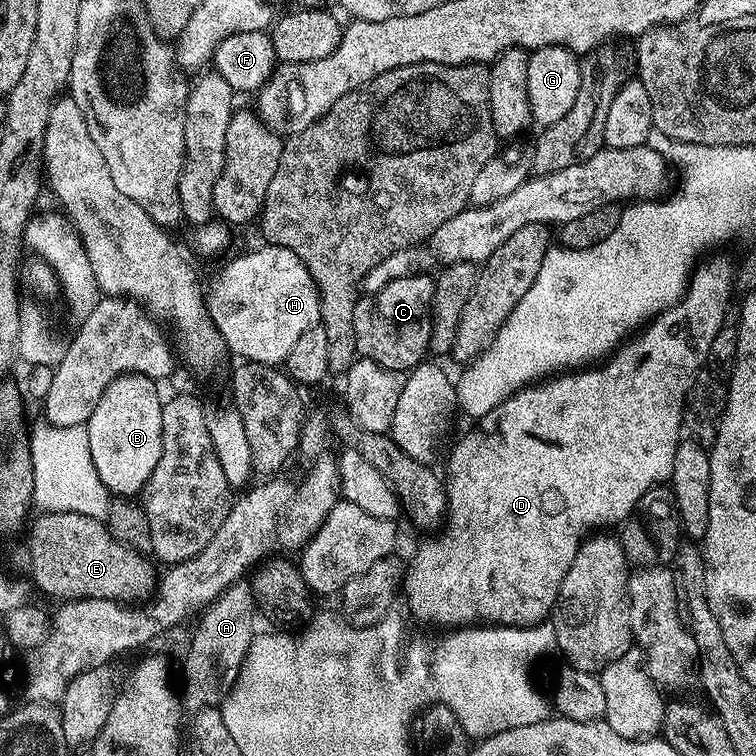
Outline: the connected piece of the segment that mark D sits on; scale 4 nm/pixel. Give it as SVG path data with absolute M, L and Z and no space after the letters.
M709 255L707 259L703 261L693 271L690 277L690 283L688 291L685 292L684 297L676 304L671 304L660 315L655 316L652 320L649 320L647 324L643 325L631 338L623 341L620 347L607 357L599 366L584 366L579 370L564 370L559 374L553 374L547 378L541 379L535 384L529 384L520 388L518 391L512 393L510 398L506 398L502 401L494 410L490 410L490 414L479 417L477 428L472 428L456 445L452 448L452 453L448 456L448 476L446 475L446 491L448 493L448 514L446 517L446 523L443 525L442 542L438 542L436 538L428 538L424 545L417 550L412 556L412 565L407 565L406 571L402 576L402 596L408 599L407 611L410 613L411 619L421 620L424 624L437 624L438 627L444 628L443 630L455 630L457 628L463 628L465 626L475 625L477 622L483 622L484 624L505 624L506 626L514 626L515 628L529 628L532 624L538 624L547 621L551 617L552 609L556 607L556 599L558 598L558 590L562 586L562 578L566 578L566 570L570 570L570 562L574 562L574 558L578 554L580 549L580 543L586 539L589 534L595 533L597 530L604 530L607 524L619 525L621 522L628 519L632 515L632 512L638 506L638 502L646 493L653 491L657 486L664 486L672 479L672 471L674 470L674 454L678 450L682 439L682 425L684 424L684 405L686 403L686 397L688 395L688 388L692 384L692 379L709 363L709 356L711 354L711 343L714 338L717 337L718 332L726 325L726 319L724 315L728 312L728 303L732 300L732 284L734 288L734 264L731 264L724 256L712 256Z

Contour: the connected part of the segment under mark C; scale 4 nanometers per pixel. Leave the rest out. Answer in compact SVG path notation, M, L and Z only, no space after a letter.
M413 274L397 280L388 280L373 296L361 295L354 306L354 338L357 353L365 360L378 362L378 366L395 372L409 373L429 355L428 343L432 329L432 300L428 294L434 294L435 279L430 275Z

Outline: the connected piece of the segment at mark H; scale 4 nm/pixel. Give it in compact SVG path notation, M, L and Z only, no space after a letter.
M265 243L264 248L253 252L244 252L236 256L216 277L212 285L206 288L208 316L212 325L222 334L224 347L244 362L254 364L283 365L284 359L306 330L317 327L320 323L320 289L312 281L312 275L306 266L290 250L277 244Z

